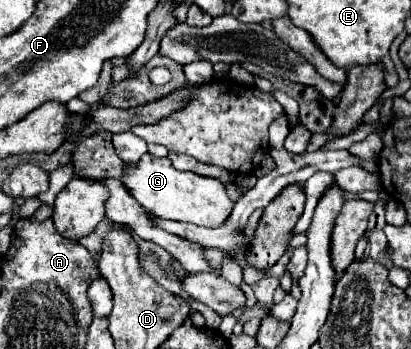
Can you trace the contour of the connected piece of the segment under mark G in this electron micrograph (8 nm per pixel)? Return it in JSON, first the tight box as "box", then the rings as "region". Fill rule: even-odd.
{"box":[120,154,234,228],"region":[[[152,154],[142,156],[140,164],[132,170],[126,170],[126,176],[122,176],[120,180],[146,210],[166,220],[192,222],[204,228],[218,228],[226,222],[234,208],[234,202],[228,198],[226,188],[220,180],[176,170],[168,158],[156,158]]]}

